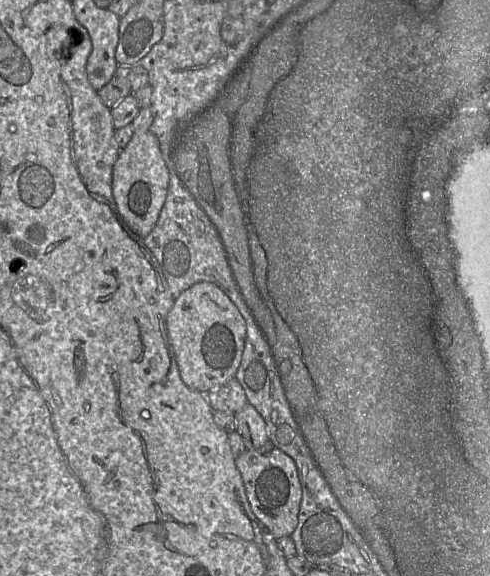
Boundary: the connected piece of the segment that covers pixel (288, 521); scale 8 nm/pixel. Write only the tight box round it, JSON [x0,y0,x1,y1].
[235,442,302,541]

